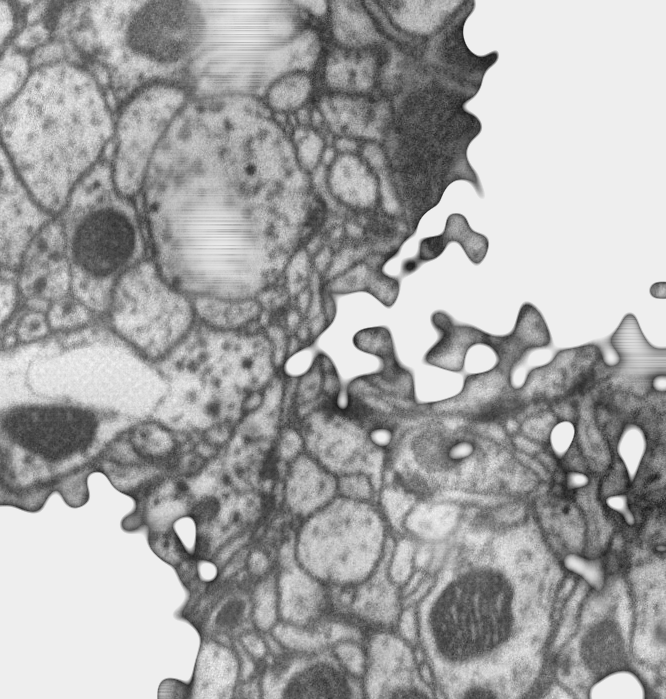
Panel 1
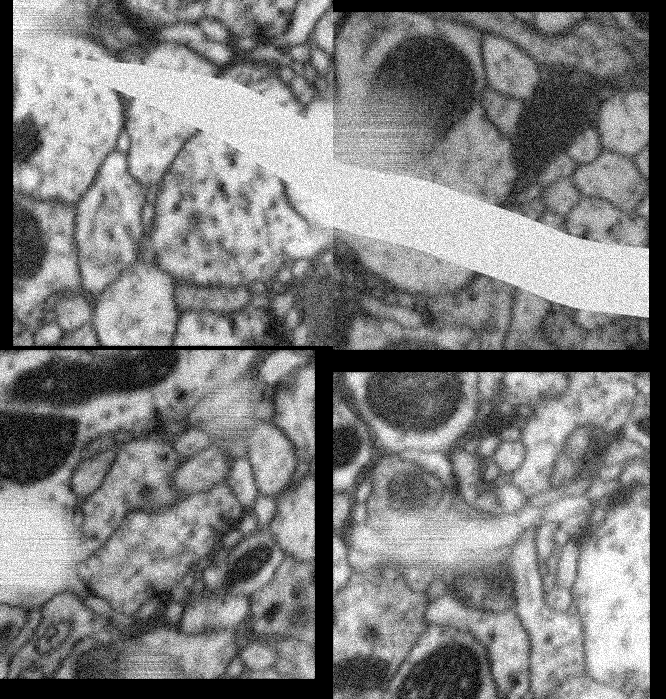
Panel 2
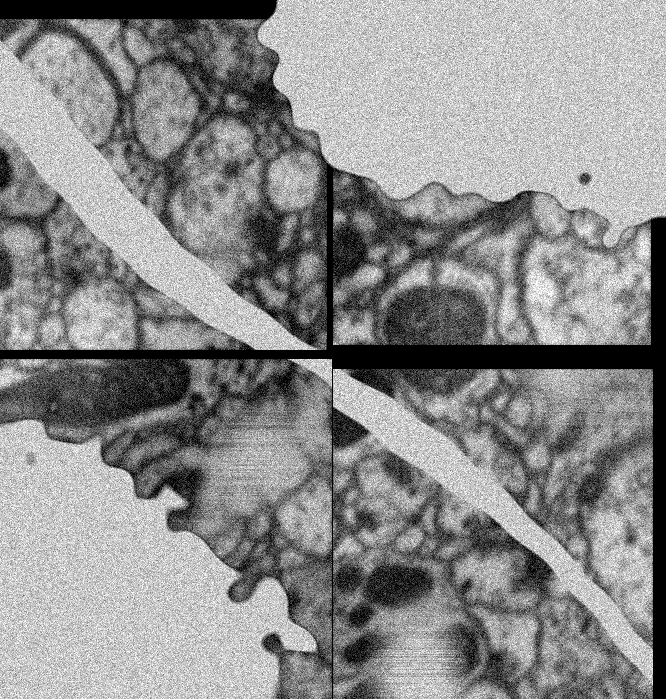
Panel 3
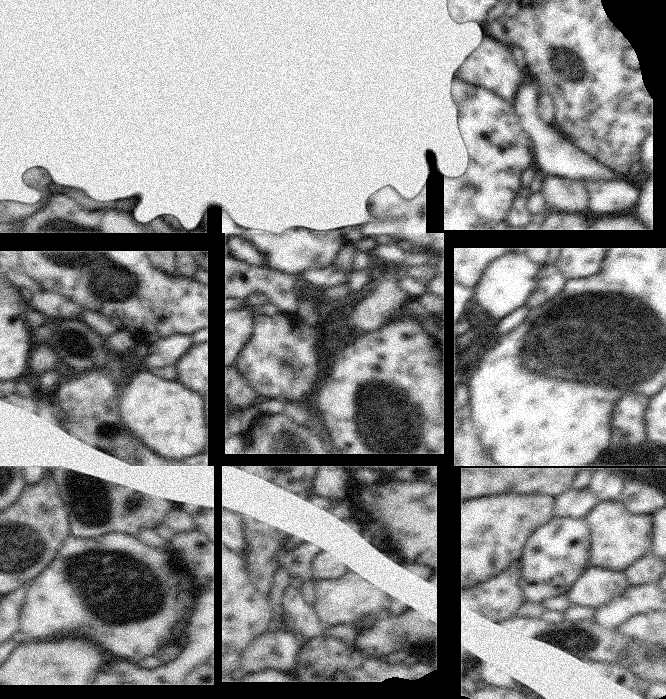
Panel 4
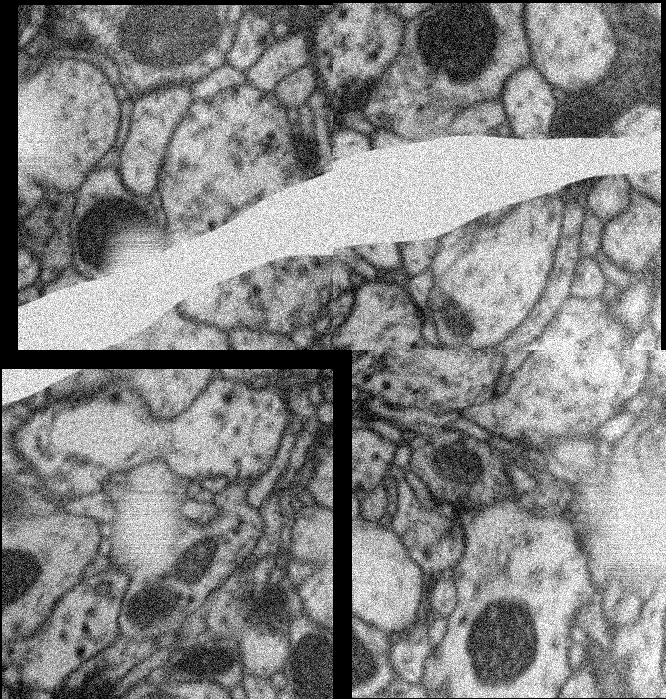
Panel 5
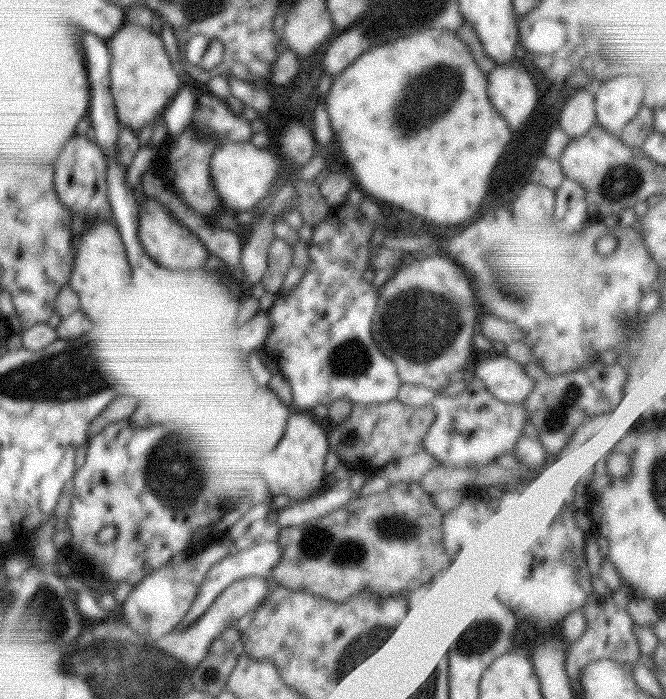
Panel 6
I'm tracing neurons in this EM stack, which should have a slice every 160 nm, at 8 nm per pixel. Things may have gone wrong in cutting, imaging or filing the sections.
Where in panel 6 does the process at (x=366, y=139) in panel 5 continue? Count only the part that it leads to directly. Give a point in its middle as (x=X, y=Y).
(x=240, y=174)

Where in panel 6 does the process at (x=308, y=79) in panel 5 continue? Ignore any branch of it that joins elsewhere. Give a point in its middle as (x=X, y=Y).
(x=310, y=23)

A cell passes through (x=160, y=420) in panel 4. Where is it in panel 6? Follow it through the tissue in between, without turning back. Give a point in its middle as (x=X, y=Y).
(x=296, y=466)

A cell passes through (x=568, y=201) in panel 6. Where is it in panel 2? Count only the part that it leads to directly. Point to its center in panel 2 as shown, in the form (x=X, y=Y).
(x=613, y=236)

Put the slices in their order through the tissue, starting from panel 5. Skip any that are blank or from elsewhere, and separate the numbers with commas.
5, 1, 4, 2, 3, 6

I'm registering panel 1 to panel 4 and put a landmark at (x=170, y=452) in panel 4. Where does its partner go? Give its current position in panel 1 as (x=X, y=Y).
(x=372, y=536)

